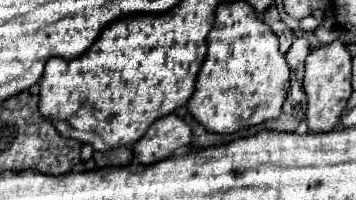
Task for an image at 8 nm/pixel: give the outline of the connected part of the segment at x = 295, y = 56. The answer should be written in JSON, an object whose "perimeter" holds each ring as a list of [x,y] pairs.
{"perimeter":[[[298,39],[292,43],[292,47],[286,53],[286,61],[290,65],[290,71],[294,71],[302,63],[302,75],[304,75],[304,59],[310,53],[310,43],[306,39]]]}

